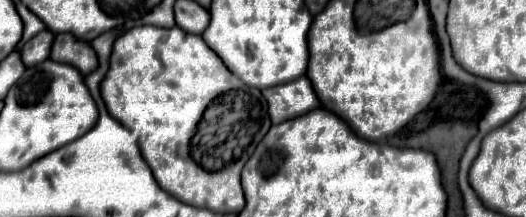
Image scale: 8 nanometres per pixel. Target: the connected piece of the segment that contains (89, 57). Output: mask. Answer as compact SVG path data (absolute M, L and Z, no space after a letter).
M55 34L49 58L53 62L63 62L77 68L83 76L91 74L97 68L95 50L87 42L81 42L71 34Z

